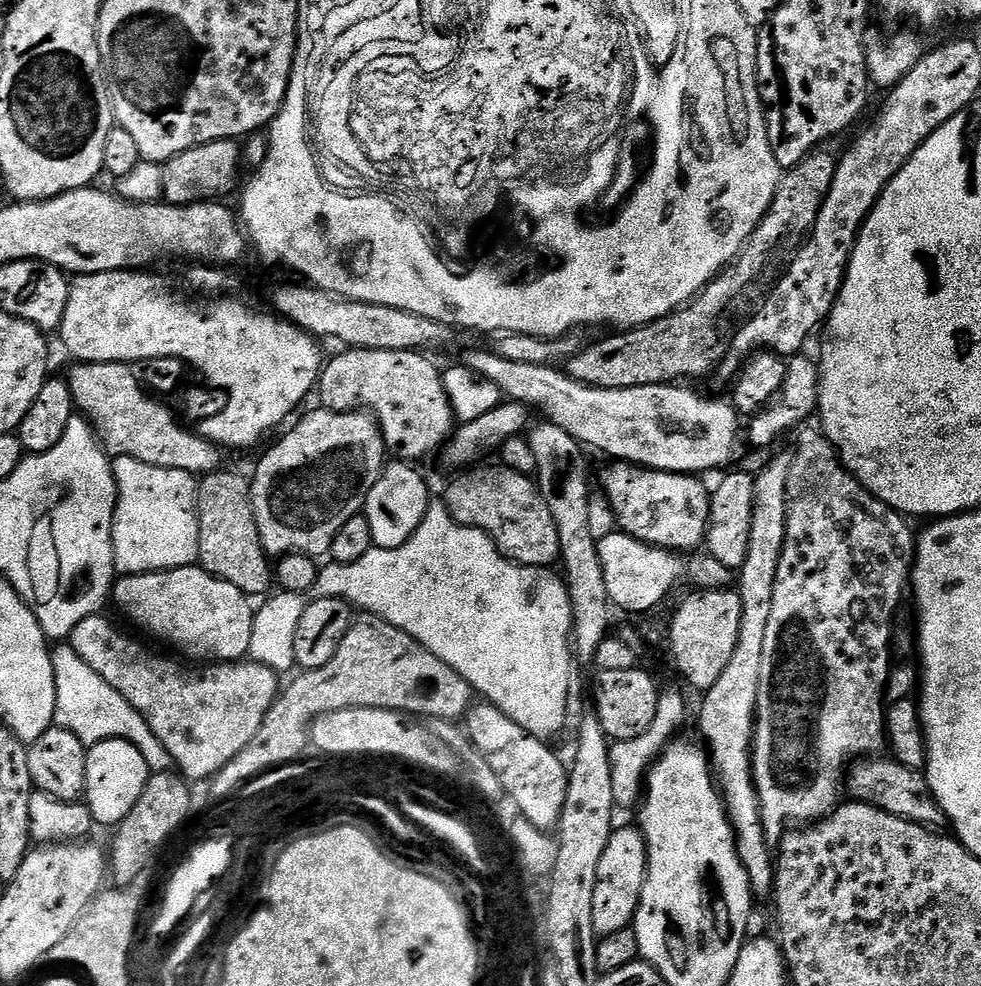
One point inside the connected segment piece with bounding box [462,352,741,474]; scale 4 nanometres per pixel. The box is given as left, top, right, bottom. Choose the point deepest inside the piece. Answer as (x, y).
(666, 427)

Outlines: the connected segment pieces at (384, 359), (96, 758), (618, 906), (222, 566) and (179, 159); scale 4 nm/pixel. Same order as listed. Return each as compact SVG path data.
M344 348L340 353L333 358L332 361L325 363L320 369L320 378L318 381L318 396L320 392L320 400L325 409L330 412L358 412L365 411L369 413L376 425L380 427L380 432L384 436L384 447L389 457L395 458L400 462L420 462L416 460L424 460L427 456L432 456L441 451L444 445L448 443L449 436L454 431L454 417L452 407L448 402L448 395L444 390L444 378L441 369L435 368L430 361L427 360L427 355L418 352L403 352L402 350L362 350L361 348Z
M103 740L91 745L86 758L86 782L82 800L87 804L93 821L97 825L120 824L122 818L134 810L138 798L142 798L142 790L146 790L149 775L146 758L142 758L138 746L125 740Z
M617 827L606 842L606 851L598 862L598 882L594 882L594 930L597 937L618 934L636 919L638 902L642 898L645 870L648 868L648 851L637 827Z
M224 471L209 472L198 484L198 564L219 580L230 582L230 586L238 586L238 590L245 592L249 598L263 597L273 591L274 568L260 545L252 509L250 480L247 475Z
M219 140L206 142L202 146L194 146L194 150L186 150L174 158L170 158L162 166L164 173L163 199L169 204L202 204L216 202L227 192L236 188L236 167L242 164L242 148L237 141Z

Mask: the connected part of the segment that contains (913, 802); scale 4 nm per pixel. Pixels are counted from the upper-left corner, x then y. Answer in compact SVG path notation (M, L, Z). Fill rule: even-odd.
M857 758L846 769L846 792L853 801L873 804L898 818L906 818L915 824L936 826L945 823L944 812L932 797L928 777L919 768L902 766L894 758Z

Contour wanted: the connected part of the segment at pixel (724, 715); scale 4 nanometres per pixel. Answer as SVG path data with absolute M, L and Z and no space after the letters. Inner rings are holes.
M791 453L780 454L774 457L768 463L761 473L758 472L755 475L756 482L754 494L754 510L751 516L750 543L747 547L746 560L744 560L743 565L739 568L736 576L736 591L738 593L742 608L742 614L739 620L739 638L735 646L734 654L731 655L730 662L727 663L725 670L723 670L721 677L718 678L718 681L716 681L714 686L708 688L703 693L704 698L700 706L700 732L702 735L704 735L705 741L703 740L703 743L706 745L706 755L711 763L712 771L714 773L714 779L718 785L718 791L724 801L724 811L727 812L728 814L728 821L732 823L732 832L736 836L736 853L738 854L738 858L742 862L742 866L744 867L744 869L746 870L746 874L748 875L748 882L752 887L753 897L756 898L760 898L760 896L771 897L773 895L774 860L773 857L770 855L770 852L768 856L768 851L770 851L770 845L768 841L765 840L764 838L764 827L762 826L762 818L760 817L760 803L758 802L758 794L756 793L756 783L754 782L754 778L752 777L752 729L755 727L756 722L758 675L762 658L762 643L766 634L766 625L769 622L770 618L770 603L773 601L773 586L774 578L777 576L778 558L781 557L781 550L784 548L785 542L785 522L788 519L788 506L787 506L788 495L786 494L786 486L788 485L789 470L790 466L792 465L792 457L793 455Z

